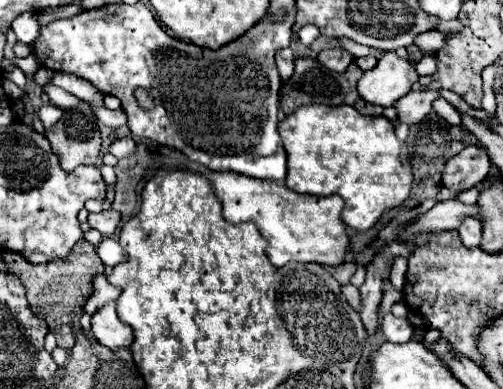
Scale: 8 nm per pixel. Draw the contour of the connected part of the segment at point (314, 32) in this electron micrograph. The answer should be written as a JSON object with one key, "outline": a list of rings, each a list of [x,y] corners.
{"outline":[[[306,25],[306,27],[302,27],[302,29],[298,31],[298,37],[300,37],[302,45],[306,45],[306,47],[310,47],[312,41],[314,41],[318,35],[320,35],[320,33],[318,33],[318,27],[316,27],[316,25]]]}

